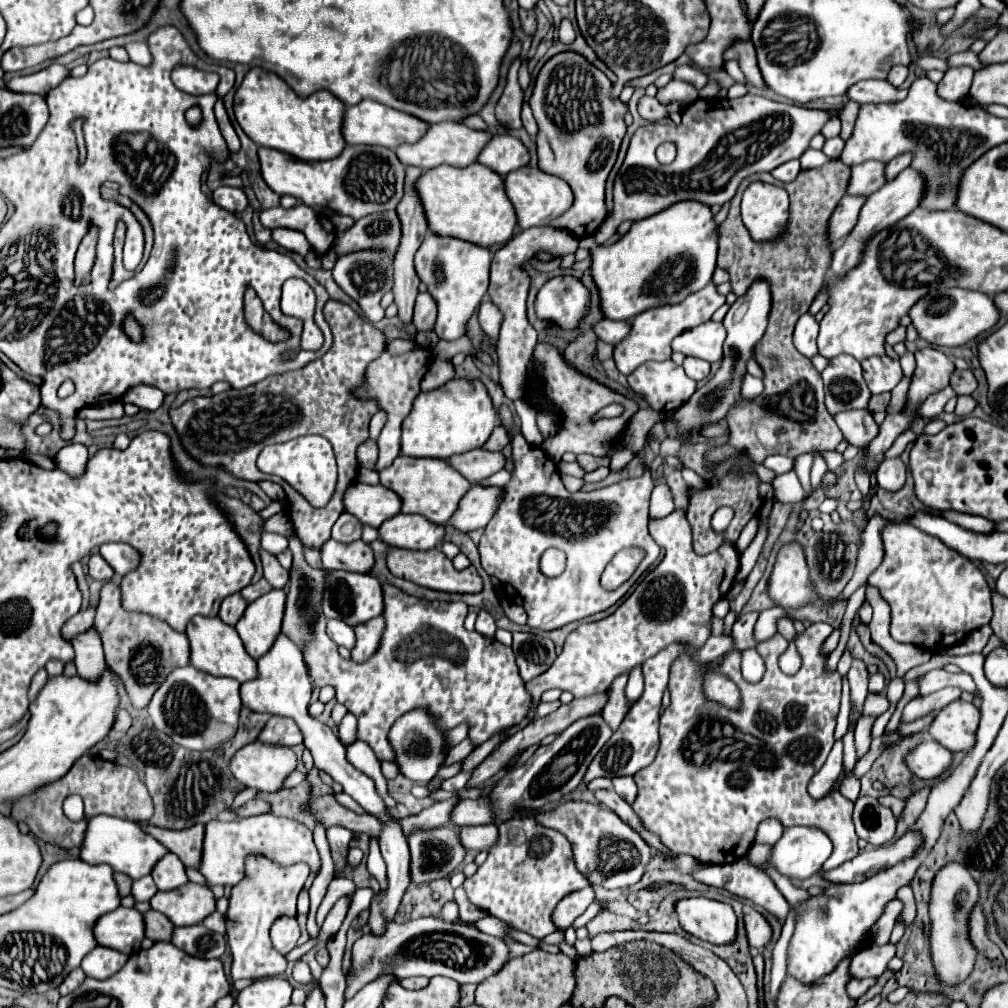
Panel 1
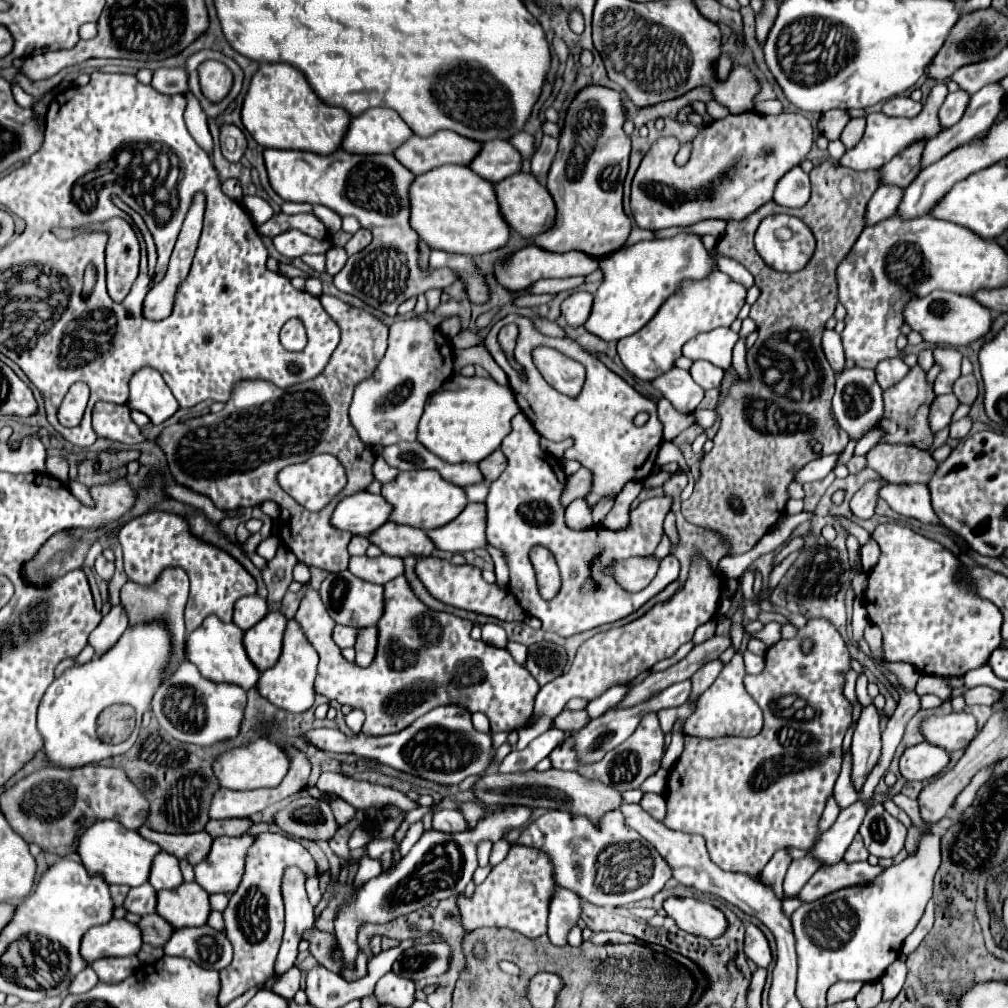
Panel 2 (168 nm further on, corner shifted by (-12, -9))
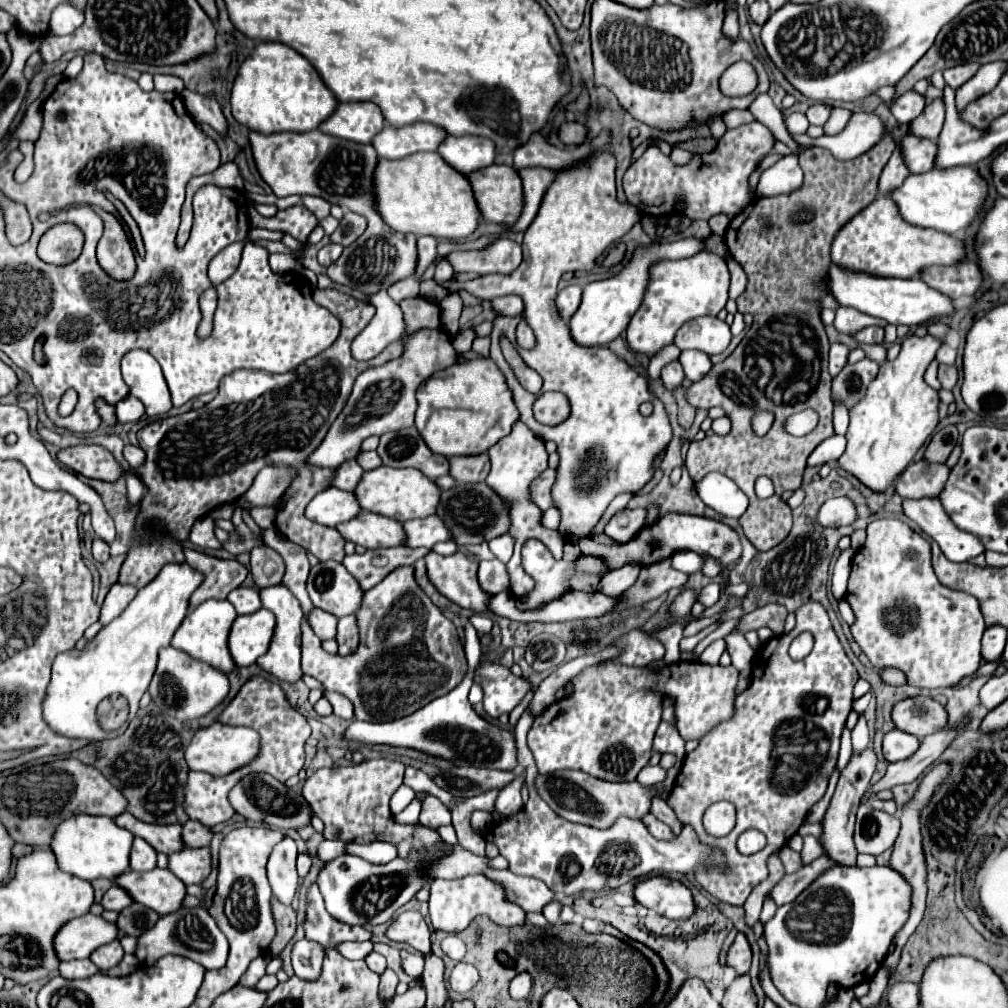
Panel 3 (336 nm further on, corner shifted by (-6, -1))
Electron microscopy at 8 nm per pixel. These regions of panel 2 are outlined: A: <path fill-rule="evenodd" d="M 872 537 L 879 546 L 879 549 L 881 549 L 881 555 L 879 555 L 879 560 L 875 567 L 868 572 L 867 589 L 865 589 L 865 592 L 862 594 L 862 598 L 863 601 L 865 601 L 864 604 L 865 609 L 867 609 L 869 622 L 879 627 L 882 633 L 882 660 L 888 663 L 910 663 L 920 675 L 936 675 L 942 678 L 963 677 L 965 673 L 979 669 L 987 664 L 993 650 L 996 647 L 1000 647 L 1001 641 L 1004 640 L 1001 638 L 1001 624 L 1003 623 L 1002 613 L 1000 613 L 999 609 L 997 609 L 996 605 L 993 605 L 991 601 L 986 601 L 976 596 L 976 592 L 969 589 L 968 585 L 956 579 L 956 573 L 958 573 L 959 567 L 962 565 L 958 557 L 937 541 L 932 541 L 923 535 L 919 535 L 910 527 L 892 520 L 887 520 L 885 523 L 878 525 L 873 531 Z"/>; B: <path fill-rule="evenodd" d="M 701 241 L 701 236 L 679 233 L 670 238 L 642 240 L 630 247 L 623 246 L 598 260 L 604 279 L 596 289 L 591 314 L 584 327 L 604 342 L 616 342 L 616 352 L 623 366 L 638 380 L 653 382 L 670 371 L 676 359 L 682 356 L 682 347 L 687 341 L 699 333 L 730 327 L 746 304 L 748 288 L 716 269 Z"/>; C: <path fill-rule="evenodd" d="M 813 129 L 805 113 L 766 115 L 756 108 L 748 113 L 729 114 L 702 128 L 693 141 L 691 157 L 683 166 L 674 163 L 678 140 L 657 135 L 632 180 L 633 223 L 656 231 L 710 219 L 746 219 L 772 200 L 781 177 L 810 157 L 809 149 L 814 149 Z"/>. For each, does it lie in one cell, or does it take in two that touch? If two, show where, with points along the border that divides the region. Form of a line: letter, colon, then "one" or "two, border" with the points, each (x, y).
A: one
B: two, border (714, 268), (701, 279), (684, 279), (638, 331), (624, 336), (616, 342)
C: one

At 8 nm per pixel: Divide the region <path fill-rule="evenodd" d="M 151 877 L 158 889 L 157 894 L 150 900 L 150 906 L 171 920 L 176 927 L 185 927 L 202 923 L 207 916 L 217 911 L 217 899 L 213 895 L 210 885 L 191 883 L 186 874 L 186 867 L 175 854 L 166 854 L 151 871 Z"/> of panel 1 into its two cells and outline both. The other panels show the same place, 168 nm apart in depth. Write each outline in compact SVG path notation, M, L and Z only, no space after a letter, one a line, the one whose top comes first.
M166 854L151 871L151 877L156 884L158 891L167 892L175 890L189 883L189 877L186 874L186 867L179 857L175 854Z
M184 884L175 890L157 891L150 906L171 920L176 927L202 923L207 916L217 911L217 899L210 885Z

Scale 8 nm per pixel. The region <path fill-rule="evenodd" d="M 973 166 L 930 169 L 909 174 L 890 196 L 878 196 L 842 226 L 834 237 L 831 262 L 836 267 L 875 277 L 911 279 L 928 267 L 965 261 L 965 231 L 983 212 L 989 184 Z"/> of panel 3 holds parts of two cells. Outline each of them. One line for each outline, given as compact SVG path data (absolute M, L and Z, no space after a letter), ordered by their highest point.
M973 166L930 169L909 174L903 185L895 189L890 197L897 203L901 217L911 225L937 229L954 237L964 238L965 231L983 212L989 184Z
M878 196L863 211L842 226L834 237L831 262L836 267L875 277L911 279L928 267L955 266L965 261L964 238L937 229L911 225L901 217L890 196Z

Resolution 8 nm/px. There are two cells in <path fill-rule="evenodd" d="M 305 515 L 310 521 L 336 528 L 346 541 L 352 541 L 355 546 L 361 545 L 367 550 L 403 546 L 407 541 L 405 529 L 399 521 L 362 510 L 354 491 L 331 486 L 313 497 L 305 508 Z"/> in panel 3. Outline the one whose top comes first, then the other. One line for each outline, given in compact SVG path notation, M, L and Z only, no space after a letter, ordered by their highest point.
M331 486L313 497L309 506L305 508L305 515L310 521L326 527L337 528L339 524L352 521L361 513L361 510L354 491Z
M364 510L352 521L339 524L336 529L346 541L367 550L403 546L407 541L405 529L399 521Z

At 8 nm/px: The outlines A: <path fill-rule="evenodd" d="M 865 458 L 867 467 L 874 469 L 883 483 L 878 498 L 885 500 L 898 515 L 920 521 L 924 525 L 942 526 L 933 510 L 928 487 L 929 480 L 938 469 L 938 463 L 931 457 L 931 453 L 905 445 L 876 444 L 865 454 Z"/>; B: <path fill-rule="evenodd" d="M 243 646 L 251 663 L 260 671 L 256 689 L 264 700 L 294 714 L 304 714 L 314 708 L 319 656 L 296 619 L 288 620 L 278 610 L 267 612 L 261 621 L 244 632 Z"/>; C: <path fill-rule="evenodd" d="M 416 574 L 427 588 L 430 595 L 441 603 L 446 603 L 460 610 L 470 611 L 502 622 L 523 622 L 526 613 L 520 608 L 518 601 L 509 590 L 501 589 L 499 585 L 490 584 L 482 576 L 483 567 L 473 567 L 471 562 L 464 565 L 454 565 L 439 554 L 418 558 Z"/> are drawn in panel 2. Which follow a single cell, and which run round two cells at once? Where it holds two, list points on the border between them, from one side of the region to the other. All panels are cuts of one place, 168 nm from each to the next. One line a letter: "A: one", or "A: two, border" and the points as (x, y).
A: two, border (883, 483), (922, 483), (927, 485)
B: two, border (288, 620), (283, 631), (278, 658), (270, 667), (260, 672)
C: one

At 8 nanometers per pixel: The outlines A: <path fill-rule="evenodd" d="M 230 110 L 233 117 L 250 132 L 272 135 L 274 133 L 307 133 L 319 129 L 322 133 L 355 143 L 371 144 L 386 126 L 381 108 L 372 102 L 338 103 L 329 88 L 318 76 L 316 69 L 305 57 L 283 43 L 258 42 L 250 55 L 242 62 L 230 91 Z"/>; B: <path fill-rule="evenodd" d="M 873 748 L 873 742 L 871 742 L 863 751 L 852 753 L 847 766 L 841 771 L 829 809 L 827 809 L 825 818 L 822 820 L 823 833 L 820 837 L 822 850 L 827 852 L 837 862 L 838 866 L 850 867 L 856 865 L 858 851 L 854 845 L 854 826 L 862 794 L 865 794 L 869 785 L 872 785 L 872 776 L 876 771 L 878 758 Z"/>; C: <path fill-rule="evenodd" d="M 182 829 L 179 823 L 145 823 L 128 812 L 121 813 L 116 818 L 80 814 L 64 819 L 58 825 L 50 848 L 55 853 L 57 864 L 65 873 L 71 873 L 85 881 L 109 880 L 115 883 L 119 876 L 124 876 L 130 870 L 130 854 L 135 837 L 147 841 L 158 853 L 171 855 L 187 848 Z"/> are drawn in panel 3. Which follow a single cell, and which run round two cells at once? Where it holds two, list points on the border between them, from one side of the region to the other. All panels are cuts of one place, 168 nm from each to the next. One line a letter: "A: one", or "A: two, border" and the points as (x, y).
A: two, border (340, 104), (329, 116), (319, 128)
B: one
C: two, border (116, 818), (115, 821), (120, 826), (126, 828), (134, 837)

